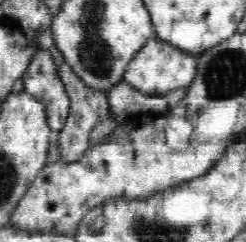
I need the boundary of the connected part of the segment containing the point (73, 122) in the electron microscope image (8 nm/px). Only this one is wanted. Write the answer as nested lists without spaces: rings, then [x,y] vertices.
[[[50,28],[37,33],[37,47],[40,52],[51,53],[56,65],[59,80],[63,82],[64,88],[70,99],[69,115],[58,135],[58,148],[60,159],[71,162],[82,157],[87,149],[98,143],[105,142],[108,134],[117,127],[117,120],[113,118],[107,90],[99,90],[85,84],[83,79],[73,73],[71,65],[67,65],[60,51],[56,50],[55,42],[52,40]]]

